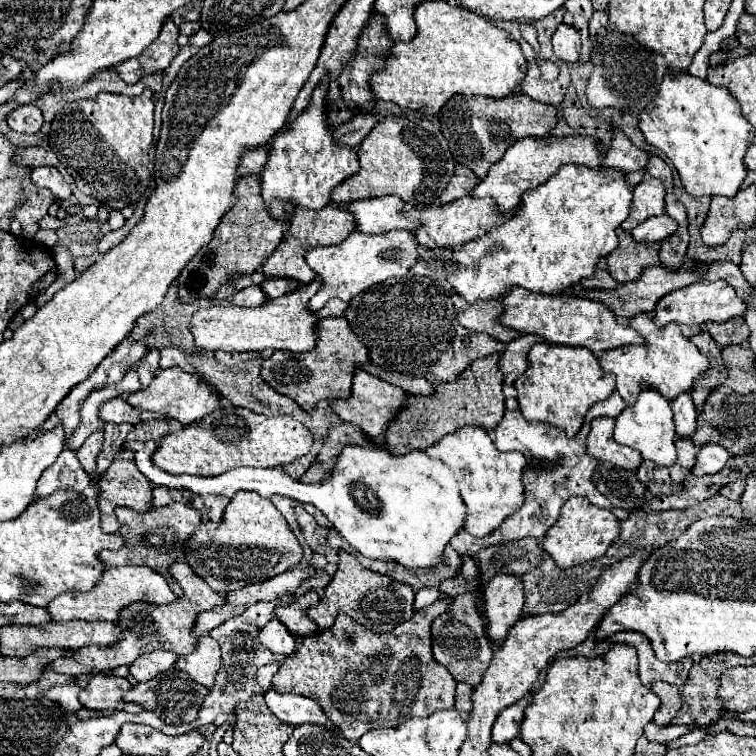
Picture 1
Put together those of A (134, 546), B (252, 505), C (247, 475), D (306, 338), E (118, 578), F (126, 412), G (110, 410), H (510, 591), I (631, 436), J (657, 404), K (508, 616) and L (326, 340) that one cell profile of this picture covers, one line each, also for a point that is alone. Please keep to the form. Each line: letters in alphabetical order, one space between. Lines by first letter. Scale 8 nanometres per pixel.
A
B
C
D
E
F G
H K
I J
L

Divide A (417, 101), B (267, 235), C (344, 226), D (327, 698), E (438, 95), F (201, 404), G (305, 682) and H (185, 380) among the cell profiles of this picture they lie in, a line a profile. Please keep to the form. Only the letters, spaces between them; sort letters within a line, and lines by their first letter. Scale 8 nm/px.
A E
B
C
D G
F H

